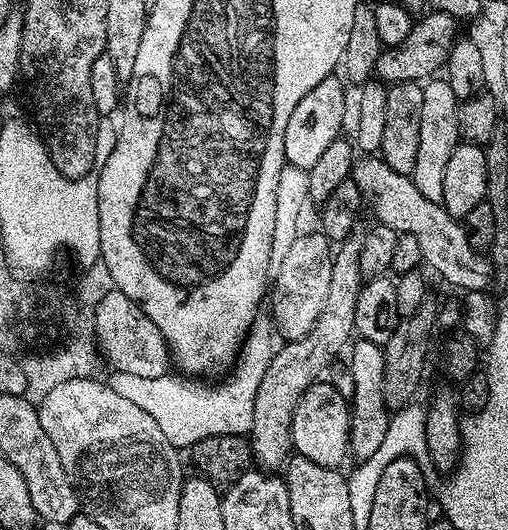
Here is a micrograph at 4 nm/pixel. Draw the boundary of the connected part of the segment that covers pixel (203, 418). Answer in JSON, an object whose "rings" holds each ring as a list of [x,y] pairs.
{"rings":[[[259,318],[254,321],[250,332],[242,341],[242,350],[238,354],[236,363],[233,365],[231,374],[227,380],[219,384],[205,384],[202,378],[187,378],[182,374],[167,374],[160,378],[143,378],[137,374],[124,374],[123,372],[111,371],[108,383],[116,394],[121,394],[125,400],[140,406],[160,426],[164,438],[176,446],[192,446],[204,438],[216,438],[224,434],[233,436],[246,436],[252,430],[252,409],[256,407],[256,390],[260,390],[260,381],[268,370],[268,362],[272,362],[276,351],[276,329],[269,319]]]}

